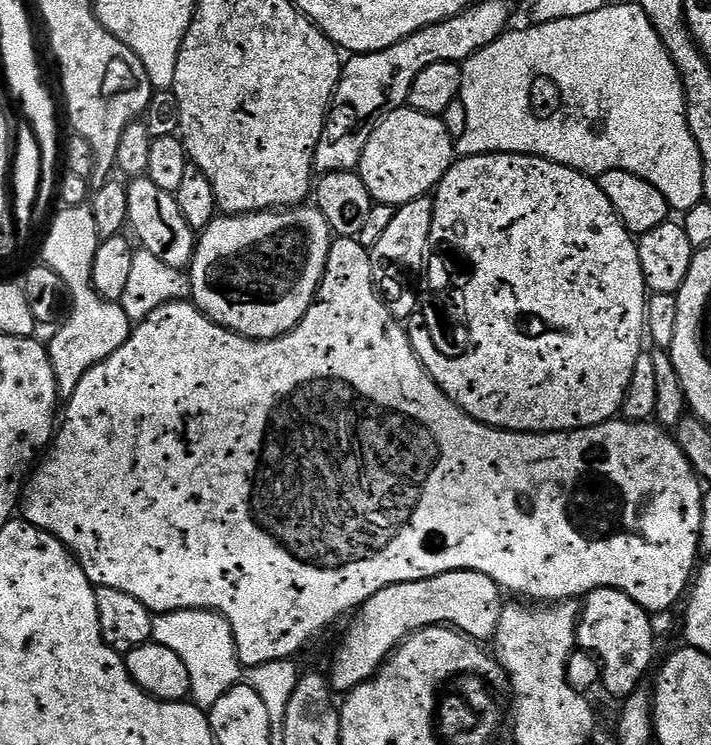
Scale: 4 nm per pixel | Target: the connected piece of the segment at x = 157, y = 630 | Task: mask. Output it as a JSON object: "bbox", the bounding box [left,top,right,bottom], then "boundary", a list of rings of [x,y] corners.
{"bbox":[152,608,245,690],"boundary":[[[187,608],[181,612],[159,613],[152,621],[152,640],[166,646],[166,650],[174,650],[174,654],[186,662],[186,670],[197,685],[221,684],[220,688],[225,690],[245,679],[245,665],[236,653],[236,639],[230,622],[217,612]]]}

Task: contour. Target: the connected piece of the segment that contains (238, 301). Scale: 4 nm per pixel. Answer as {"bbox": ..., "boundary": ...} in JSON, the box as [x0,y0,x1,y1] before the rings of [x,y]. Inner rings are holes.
{"bbox":[190,206,334,340],"boundary":[[[293,206],[283,210],[250,212],[247,216],[217,215],[199,233],[190,265],[190,300],[204,315],[247,340],[285,336],[310,310],[326,270],[334,233],[319,208]]]}

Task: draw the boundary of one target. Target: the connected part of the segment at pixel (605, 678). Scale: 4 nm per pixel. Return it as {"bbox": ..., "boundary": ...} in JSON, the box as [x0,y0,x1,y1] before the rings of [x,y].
{"bbox":[576,588,656,698],"boundary":[[[599,588],[583,597],[578,612],[576,642],[589,656],[595,656],[600,666],[600,684],[612,696],[623,698],[635,692],[645,683],[644,675],[651,673],[652,659],[656,656],[656,632],[652,629],[653,617],[634,598],[630,598],[617,588]]]}

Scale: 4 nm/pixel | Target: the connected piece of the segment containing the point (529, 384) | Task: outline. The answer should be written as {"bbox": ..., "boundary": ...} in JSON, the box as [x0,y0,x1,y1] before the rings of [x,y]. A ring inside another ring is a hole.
{"bbox":[411,152,649,432],"boundary":[[[485,152],[478,156],[465,156],[452,163],[448,173],[434,189],[432,205],[432,229],[436,231],[436,237],[449,240],[455,248],[460,248],[460,252],[472,259],[472,264],[476,264],[476,277],[472,279],[472,288],[468,288],[468,313],[472,316],[472,341],[467,345],[468,352],[461,356],[451,356],[440,349],[443,347],[437,343],[431,331],[411,329],[412,348],[434,382],[466,414],[492,428],[502,428],[509,432],[572,432],[575,428],[593,428],[595,424],[613,419],[624,407],[624,395],[634,374],[634,362],[638,362],[642,351],[640,343],[646,340],[649,293],[644,287],[637,241],[618,218],[614,206],[610,206],[610,198],[602,194],[599,183],[583,172],[576,172],[573,168],[555,164],[540,156]]]}

